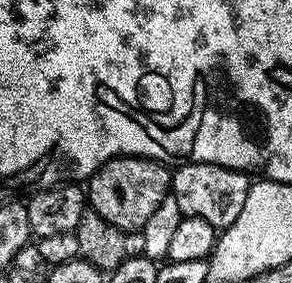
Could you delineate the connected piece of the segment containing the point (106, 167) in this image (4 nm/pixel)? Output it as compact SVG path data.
M116 156L107 160L99 170L91 176L86 184L86 200L91 211L102 214L106 222L118 226L123 232L138 232L146 222L150 222L150 214L162 206L162 202L170 194L172 172L167 163L159 160L149 160L146 156Z

